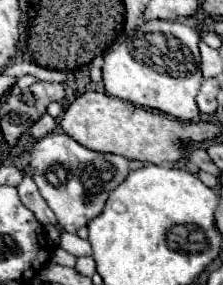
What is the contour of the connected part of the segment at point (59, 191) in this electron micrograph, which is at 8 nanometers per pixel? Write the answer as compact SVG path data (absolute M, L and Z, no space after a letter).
M49 133L37 141L31 149L29 169L41 197L67 233L77 233L81 227L87 227L87 223L103 211L109 193L117 189L131 171L125 157L91 151L65 133Z

